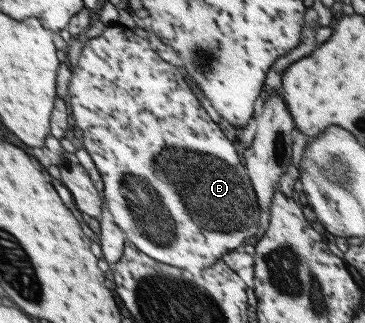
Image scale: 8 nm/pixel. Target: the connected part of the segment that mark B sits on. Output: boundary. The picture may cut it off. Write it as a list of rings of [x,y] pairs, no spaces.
[[[111,24],[107,25],[102,36],[91,39],[85,45],[79,64],[76,68],[73,68],[72,74],[68,98],[71,100],[76,126],[84,132],[82,140],[85,148],[93,155],[101,171],[101,176],[105,179],[105,192],[103,194],[105,195],[106,209],[112,214],[115,224],[126,234],[126,238],[133,242],[141,252],[159,260],[159,262],[163,262],[163,264],[169,264],[172,268],[187,270],[195,276],[201,276],[203,270],[210,270],[212,264],[222,260],[224,254],[237,250],[237,246],[241,246],[245,238],[255,237],[257,230],[260,229],[259,206],[257,206],[257,198],[255,198],[255,192],[253,192],[254,186],[251,186],[250,176],[247,176],[247,168],[243,168],[243,164],[239,162],[239,156],[237,156],[231,140],[209,118],[205,108],[199,104],[199,100],[195,98],[195,94],[187,86],[185,68],[177,68],[173,64],[163,62],[155,54],[155,51],[151,50],[149,42],[143,40],[143,38],[137,38],[131,32],[131,28],[125,28],[125,24]]]

